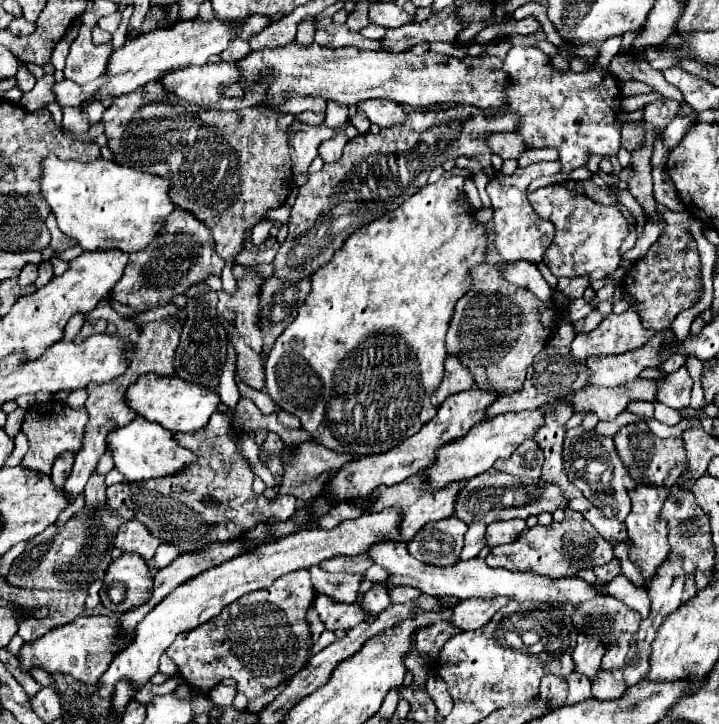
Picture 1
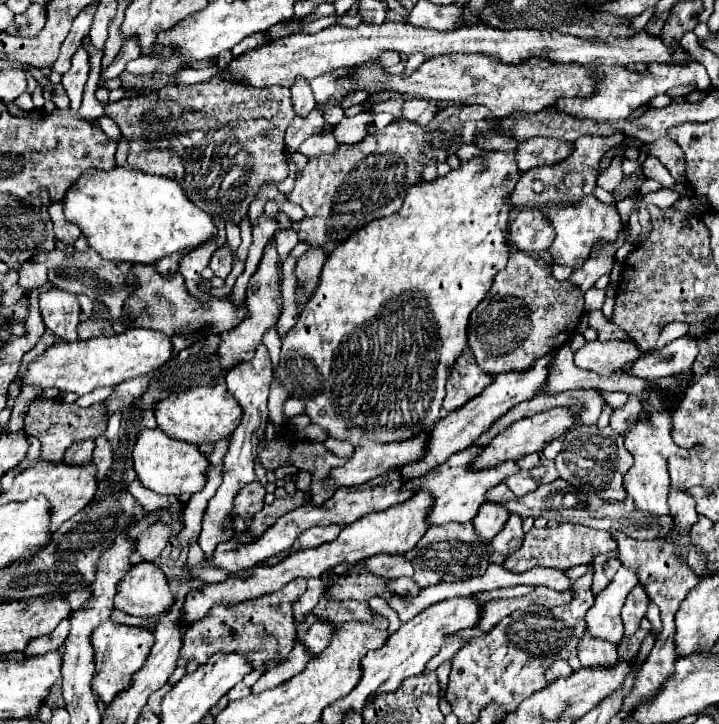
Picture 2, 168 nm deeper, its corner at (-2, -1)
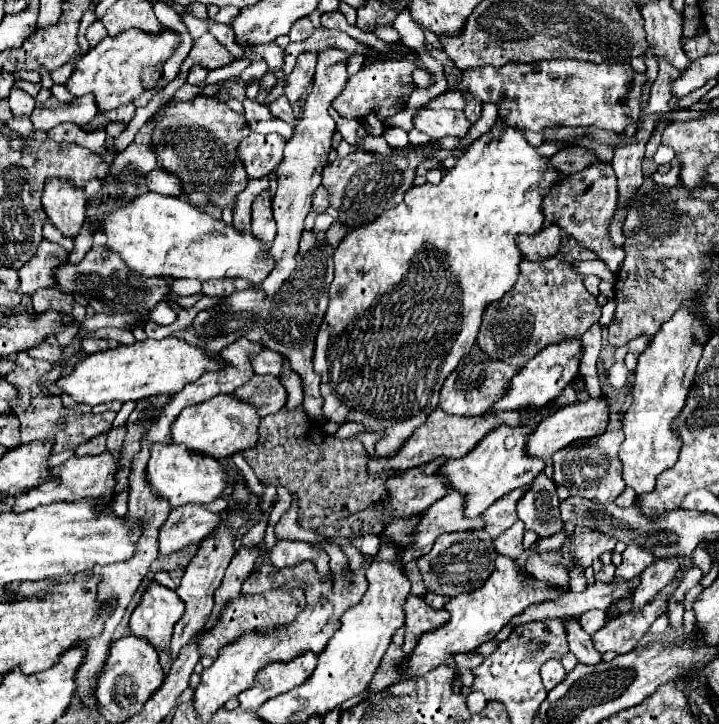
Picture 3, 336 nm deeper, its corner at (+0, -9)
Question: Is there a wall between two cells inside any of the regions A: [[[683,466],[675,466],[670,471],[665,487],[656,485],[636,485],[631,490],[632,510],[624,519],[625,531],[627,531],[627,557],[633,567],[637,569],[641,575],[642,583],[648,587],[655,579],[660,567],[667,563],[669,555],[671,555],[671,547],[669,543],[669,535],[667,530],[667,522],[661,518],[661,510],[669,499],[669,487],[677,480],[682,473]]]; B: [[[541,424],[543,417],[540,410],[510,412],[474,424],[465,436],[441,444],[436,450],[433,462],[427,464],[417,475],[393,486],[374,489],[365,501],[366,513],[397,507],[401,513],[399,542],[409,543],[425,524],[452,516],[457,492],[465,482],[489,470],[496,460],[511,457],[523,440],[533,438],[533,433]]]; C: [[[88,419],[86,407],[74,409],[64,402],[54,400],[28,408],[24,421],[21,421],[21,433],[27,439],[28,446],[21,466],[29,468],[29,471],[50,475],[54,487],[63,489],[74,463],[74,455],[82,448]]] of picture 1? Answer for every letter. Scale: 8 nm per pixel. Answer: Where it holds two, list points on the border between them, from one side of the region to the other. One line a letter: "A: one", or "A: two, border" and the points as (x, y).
A: one
B: two, border (419, 473), (425, 477), (422, 484), (429, 492), (452, 482), (459, 482), (462, 485)
C: two, border (75, 454), (68, 450), (64, 451), (53, 462), (49, 474)

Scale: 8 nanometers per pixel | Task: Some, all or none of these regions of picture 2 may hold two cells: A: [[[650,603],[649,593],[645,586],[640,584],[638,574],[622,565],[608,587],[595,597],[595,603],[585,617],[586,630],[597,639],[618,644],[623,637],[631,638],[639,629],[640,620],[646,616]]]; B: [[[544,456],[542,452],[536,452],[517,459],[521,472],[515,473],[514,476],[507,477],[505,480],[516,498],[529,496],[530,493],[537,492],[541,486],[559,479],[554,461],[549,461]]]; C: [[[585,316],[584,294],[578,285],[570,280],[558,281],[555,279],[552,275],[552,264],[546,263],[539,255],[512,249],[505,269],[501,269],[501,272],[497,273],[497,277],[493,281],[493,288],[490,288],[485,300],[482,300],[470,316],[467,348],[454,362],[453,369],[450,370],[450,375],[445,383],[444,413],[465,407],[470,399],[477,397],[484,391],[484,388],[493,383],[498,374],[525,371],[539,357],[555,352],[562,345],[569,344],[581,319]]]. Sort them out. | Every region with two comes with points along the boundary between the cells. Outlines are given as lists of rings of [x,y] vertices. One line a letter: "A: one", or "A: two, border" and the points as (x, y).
A: two, border (639, 584), (625, 597), (620, 609), (623, 636)
B: one
C: two, border (467, 348), (471, 351), (477, 365), (484, 372), (495, 375)

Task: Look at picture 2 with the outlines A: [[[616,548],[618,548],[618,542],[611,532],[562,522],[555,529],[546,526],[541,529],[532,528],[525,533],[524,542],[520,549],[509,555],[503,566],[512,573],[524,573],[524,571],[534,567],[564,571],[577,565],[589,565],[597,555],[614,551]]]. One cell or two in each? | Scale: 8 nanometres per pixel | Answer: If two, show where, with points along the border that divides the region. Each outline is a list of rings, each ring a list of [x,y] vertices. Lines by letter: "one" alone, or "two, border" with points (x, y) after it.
A: one

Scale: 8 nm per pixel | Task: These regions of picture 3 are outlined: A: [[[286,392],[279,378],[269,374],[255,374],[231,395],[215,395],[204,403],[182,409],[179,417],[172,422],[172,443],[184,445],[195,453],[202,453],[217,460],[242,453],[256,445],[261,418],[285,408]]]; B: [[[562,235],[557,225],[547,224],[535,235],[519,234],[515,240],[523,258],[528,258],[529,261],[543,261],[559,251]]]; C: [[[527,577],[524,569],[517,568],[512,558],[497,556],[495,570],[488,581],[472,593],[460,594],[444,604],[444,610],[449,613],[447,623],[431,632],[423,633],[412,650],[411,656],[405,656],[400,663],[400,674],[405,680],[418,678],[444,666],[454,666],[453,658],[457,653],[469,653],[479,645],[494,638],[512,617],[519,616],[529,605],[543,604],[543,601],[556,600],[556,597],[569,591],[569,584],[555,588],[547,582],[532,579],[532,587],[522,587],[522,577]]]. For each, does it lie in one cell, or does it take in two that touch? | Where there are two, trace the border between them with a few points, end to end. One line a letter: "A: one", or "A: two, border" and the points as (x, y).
A: two, border (232, 396), (249, 402), (261, 417)
B: one
C: one

